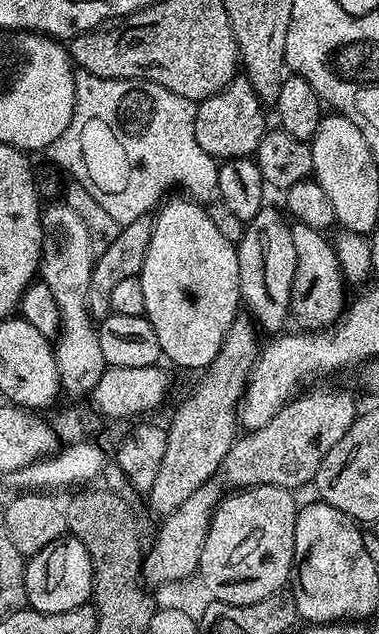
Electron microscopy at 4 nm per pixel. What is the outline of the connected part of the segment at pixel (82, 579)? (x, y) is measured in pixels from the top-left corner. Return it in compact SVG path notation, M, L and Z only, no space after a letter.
M70 534L30 557L25 564L23 581L27 591L27 604L37 612L61 614L65 610L80 608L93 596L91 559L82 542Z

